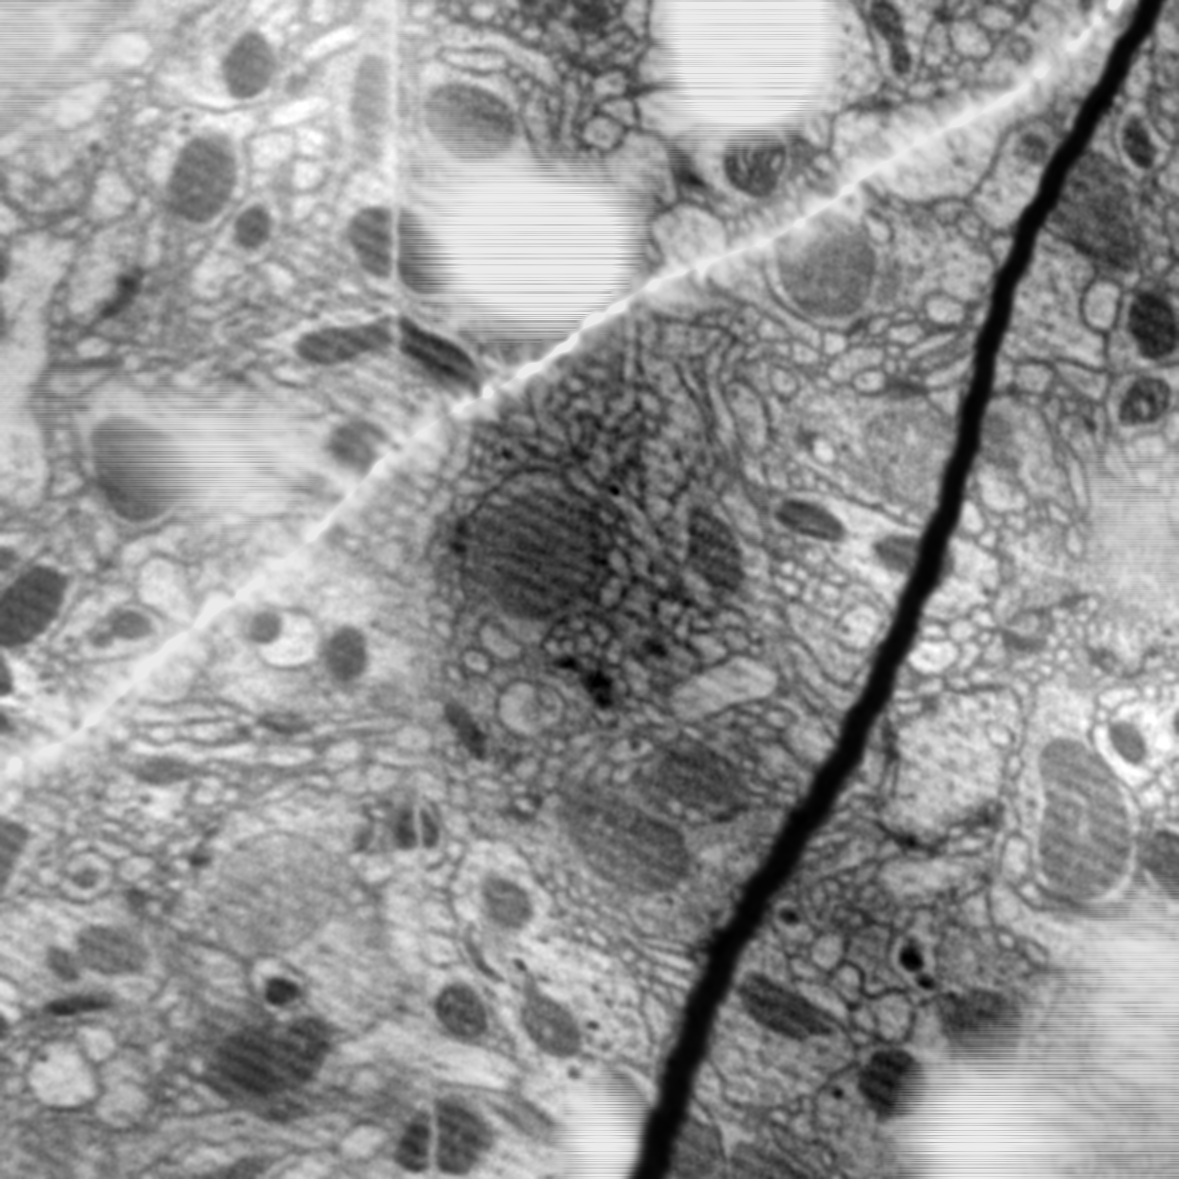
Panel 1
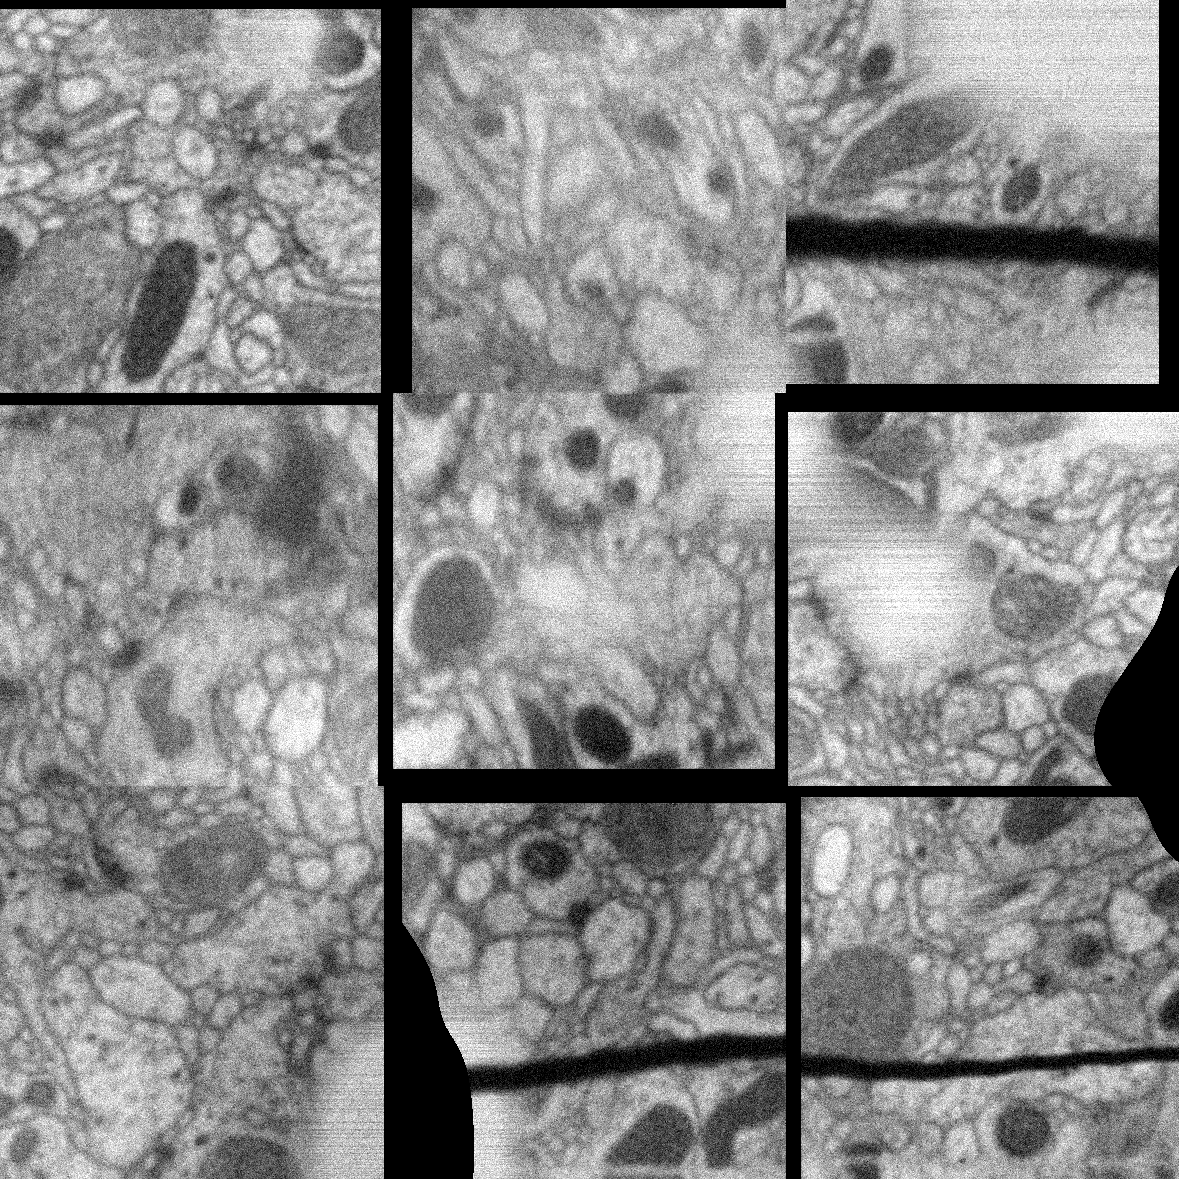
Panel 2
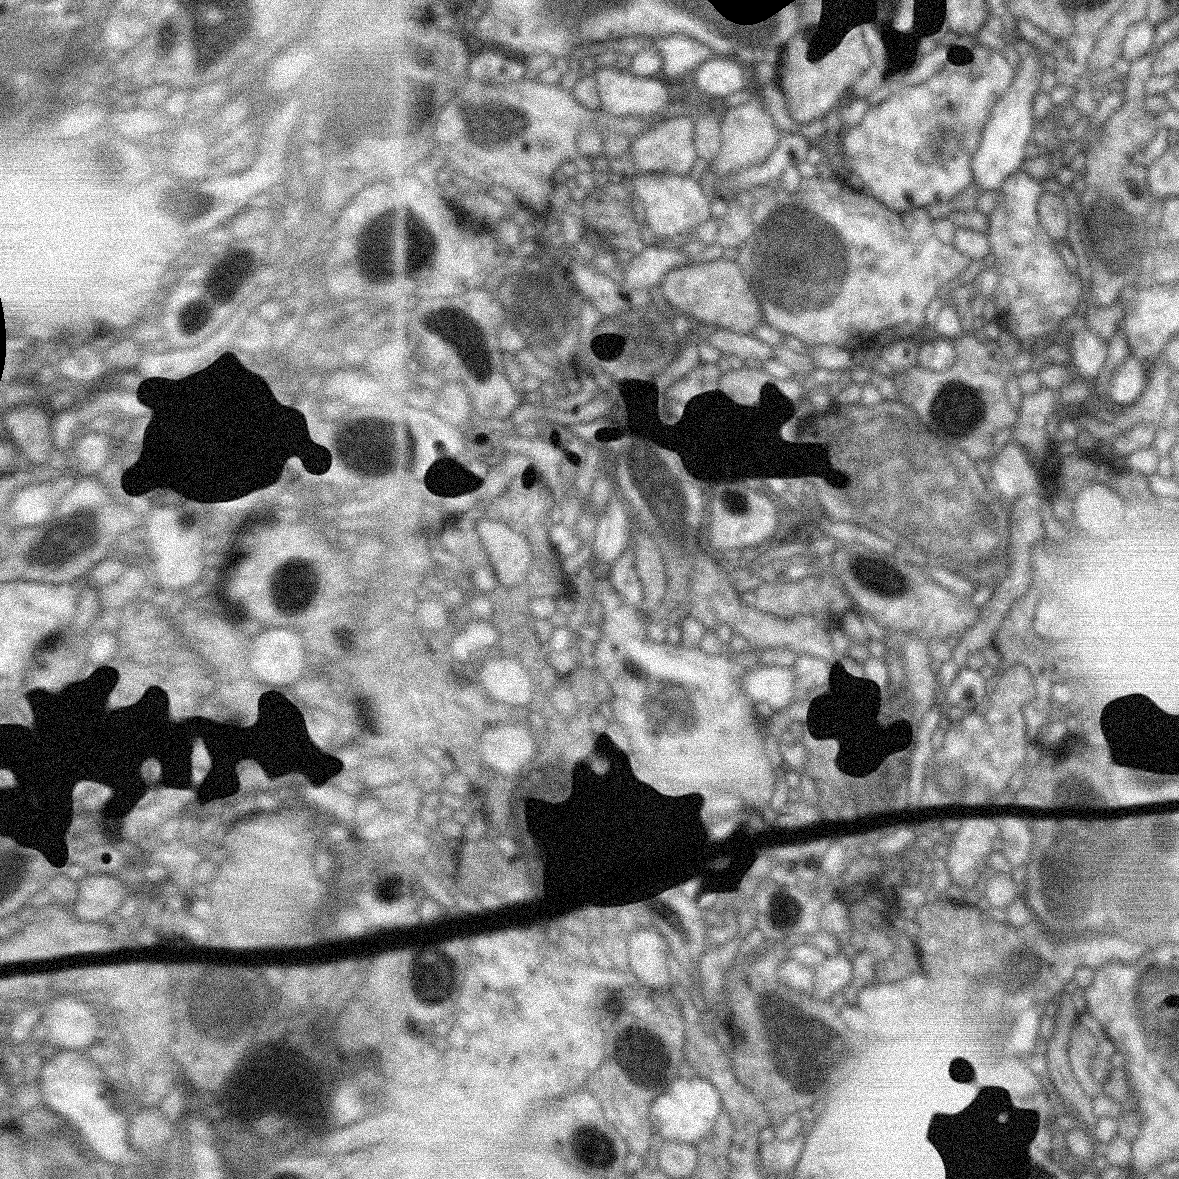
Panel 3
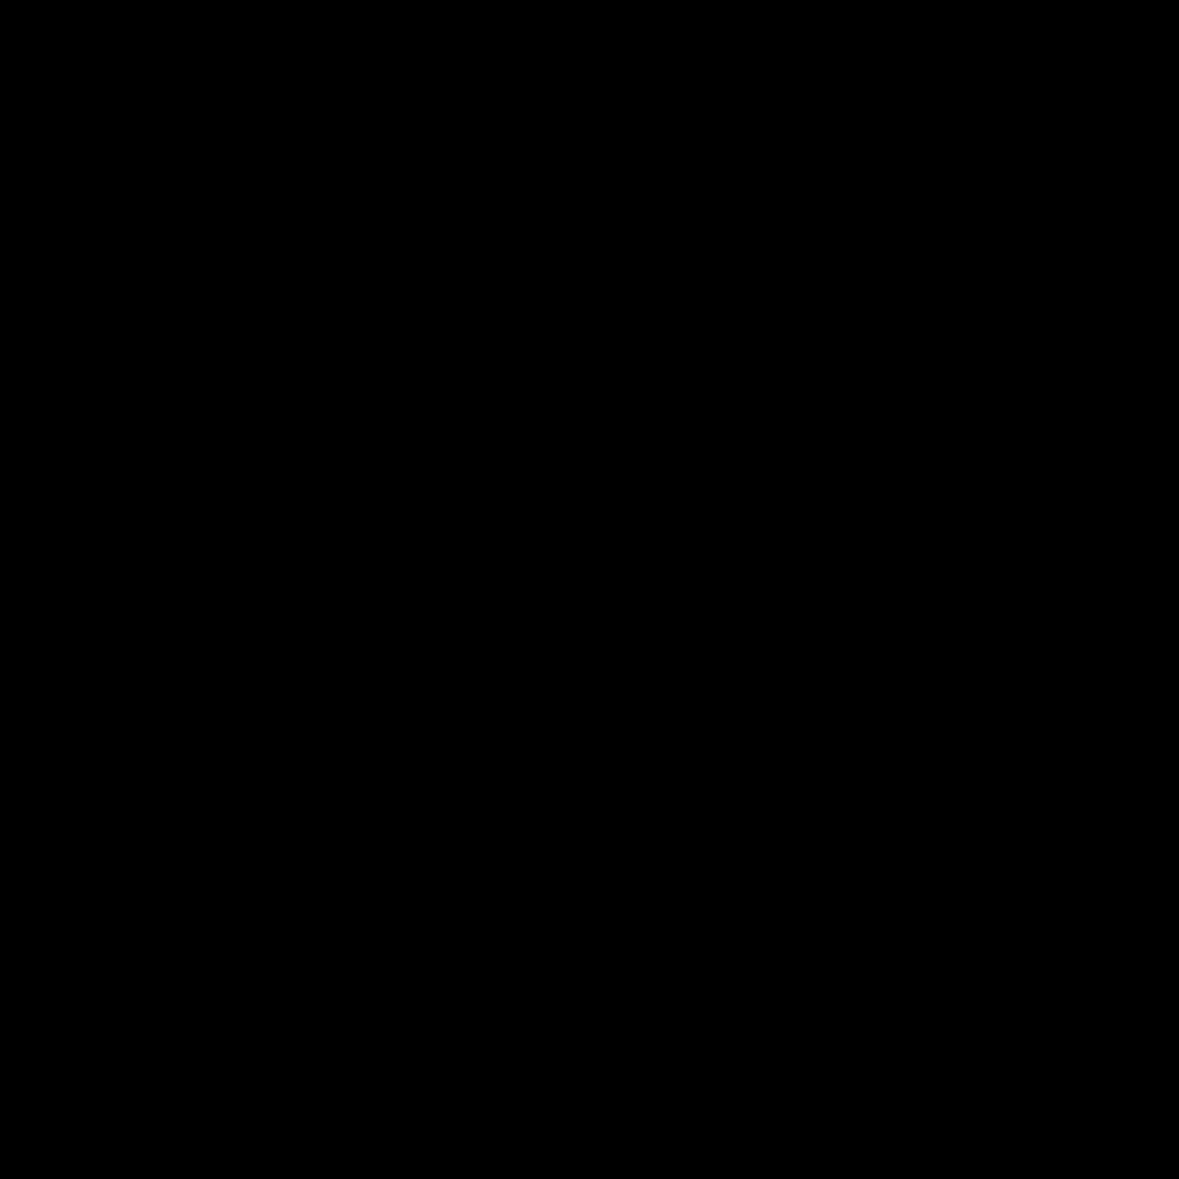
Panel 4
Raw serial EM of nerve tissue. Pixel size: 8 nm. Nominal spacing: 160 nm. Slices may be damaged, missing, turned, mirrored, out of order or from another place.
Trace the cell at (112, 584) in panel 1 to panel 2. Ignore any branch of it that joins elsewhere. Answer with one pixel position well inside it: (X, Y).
(622, 676)

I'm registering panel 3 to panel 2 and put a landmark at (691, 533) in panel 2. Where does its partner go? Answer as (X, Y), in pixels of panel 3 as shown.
(215, 710)

